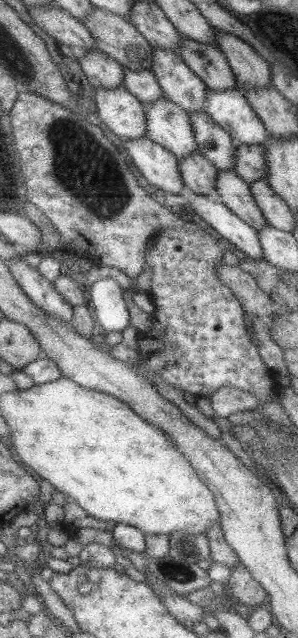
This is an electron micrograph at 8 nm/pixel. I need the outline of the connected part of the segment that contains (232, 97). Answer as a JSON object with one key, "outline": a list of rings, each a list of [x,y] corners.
{"outline":[[[238,89],[211,90],[205,93],[204,111],[235,142],[261,145],[268,132]]]}

